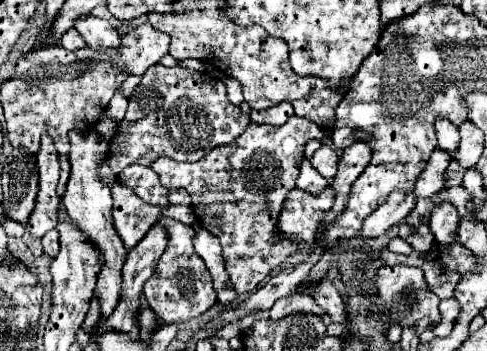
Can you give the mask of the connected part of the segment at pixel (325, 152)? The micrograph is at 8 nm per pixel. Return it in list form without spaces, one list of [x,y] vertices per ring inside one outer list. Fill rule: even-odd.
[[[323,144],[323,146],[313,154],[313,158],[311,158],[309,162],[311,162],[311,166],[313,166],[323,178],[331,180],[331,178],[335,176],[335,172],[337,172],[339,156],[337,156],[337,152],[335,152],[331,146]]]

